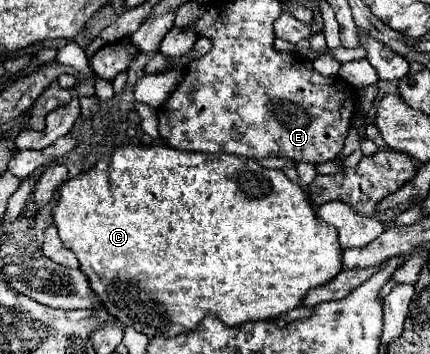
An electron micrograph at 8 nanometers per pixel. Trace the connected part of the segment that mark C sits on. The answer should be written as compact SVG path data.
M165 144L151 146L115 146L111 154L105 154L93 168L83 170L79 176L69 178L59 188L59 198L53 208L53 224L59 230L61 244L69 248L77 260L79 268L85 272L91 288L101 298L103 306L111 316L121 320L125 326L131 326L149 338L153 336L177 336L185 330L195 328L205 316L215 316L227 326L239 326L249 320L267 320L285 314L299 306L301 298L315 286L327 284L341 270L341 246L333 226L317 222L311 204L301 190L293 184L281 170L263 168L253 158L241 158L235 154L205 154L205 152L185 152Z

